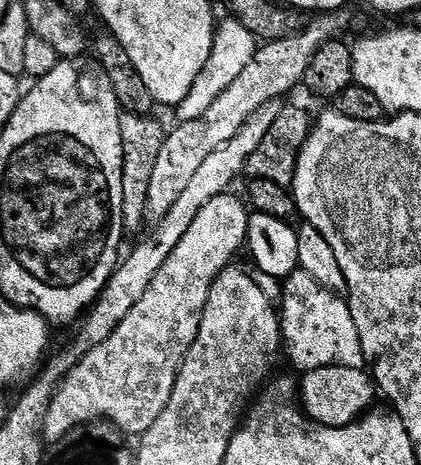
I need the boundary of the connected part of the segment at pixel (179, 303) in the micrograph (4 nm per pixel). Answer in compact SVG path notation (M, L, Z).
M223 195L211 199L199 211L194 223L182 236L181 242L170 253L166 263L154 276L154 281L146 289L142 299L135 303L126 319L101 346L90 351L60 384L56 398L48 407L44 417L42 437L45 442L60 441L71 429L79 425L96 423L99 417L105 417L105 422L114 424L121 434L135 433L141 435L152 427L154 421L162 414L170 402L174 391L175 380L178 379L184 356L190 351L194 339L198 335L198 327L202 323L202 311L206 307L206 299L210 295L210 287L214 279L233 262L236 252L245 248L248 239L249 210L245 202L231 195Z

